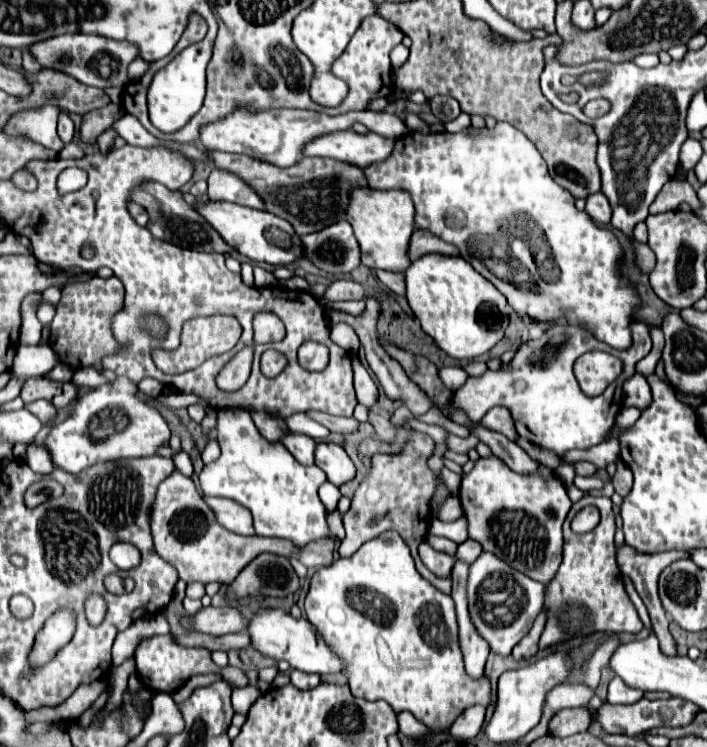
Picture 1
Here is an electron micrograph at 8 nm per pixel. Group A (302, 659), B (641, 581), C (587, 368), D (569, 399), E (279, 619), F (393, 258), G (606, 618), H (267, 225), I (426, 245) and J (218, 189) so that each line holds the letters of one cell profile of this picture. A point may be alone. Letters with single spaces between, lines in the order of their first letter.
A E
B
C
D
F
G
H
I
J

